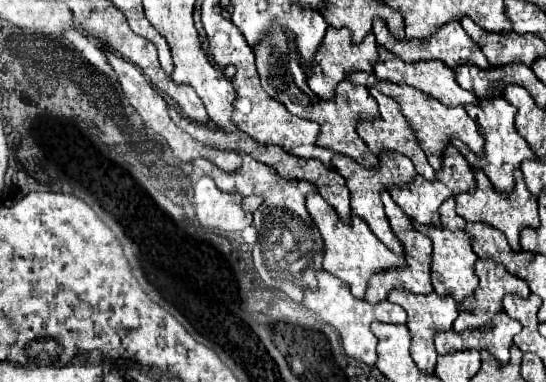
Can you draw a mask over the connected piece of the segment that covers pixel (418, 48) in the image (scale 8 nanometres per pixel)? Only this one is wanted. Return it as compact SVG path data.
M379 18L373 20L373 34L377 38L377 44L389 52L393 52L395 56L399 56L401 60L405 62L417 62L417 60L441 60L443 64L447 64L449 68L457 68L461 64L473 64L481 70L487 70L489 68L489 62L485 60L485 54L481 52L481 48L465 34L465 30L461 28L459 22L449 22L445 24L443 28L439 28L431 38L427 40L395 40L385 22L381 22Z

